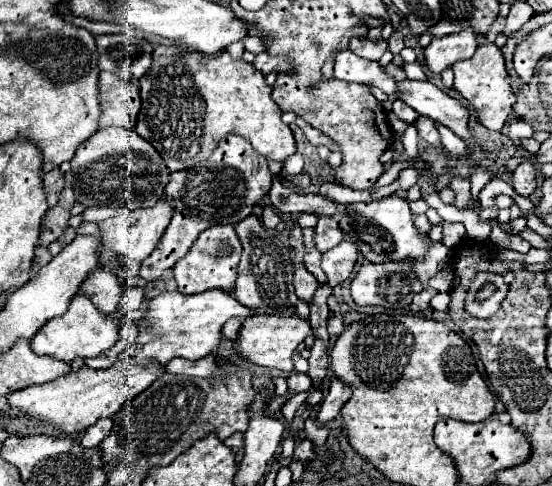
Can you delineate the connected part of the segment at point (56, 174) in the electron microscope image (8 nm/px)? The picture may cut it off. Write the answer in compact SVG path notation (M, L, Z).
M59 168L45 172L43 174L43 186L45 186L45 192L47 192L47 202L53 208L59 200L61 190L63 190L63 172Z

